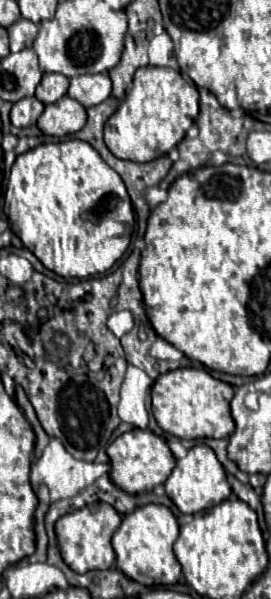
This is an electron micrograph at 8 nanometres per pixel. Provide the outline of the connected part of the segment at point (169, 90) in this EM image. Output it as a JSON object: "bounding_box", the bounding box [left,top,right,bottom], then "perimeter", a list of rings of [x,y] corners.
{"bounding_box":[105,66,199,162],"perimeter":[[[143,66],[135,72],[123,104],[105,124],[107,148],[123,160],[151,162],[175,148],[199,114],[197,86],[173,68]]]}

